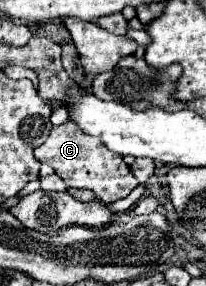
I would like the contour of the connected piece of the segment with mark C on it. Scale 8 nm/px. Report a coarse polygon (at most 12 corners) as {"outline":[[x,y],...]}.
{"outline":[[72,120],[54,126],[34,158],[66,186],[102,202],[138,180],[122,156]]}

